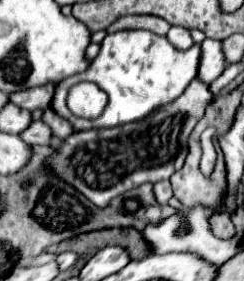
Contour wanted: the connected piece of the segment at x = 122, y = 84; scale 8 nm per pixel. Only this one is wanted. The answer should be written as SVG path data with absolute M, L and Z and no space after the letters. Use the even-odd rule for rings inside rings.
M117 31L101 41L99 55L91 61L87 71L75 73L75 77L67 77L67 81L59 81L59 85L55 85L51 109L59 117L67 119L75 131L117 127L123 123L139 121L157 107L163 107L173 99L177 99L183 93L183 89L197 77L197 63L199 63L199 45L193 45L187 51L179 51L167 41L167 37L159 37L151 31ZM79 81L95 83L109 97L105 111L95 119L75 117L65 105L69 87L73 87Z

